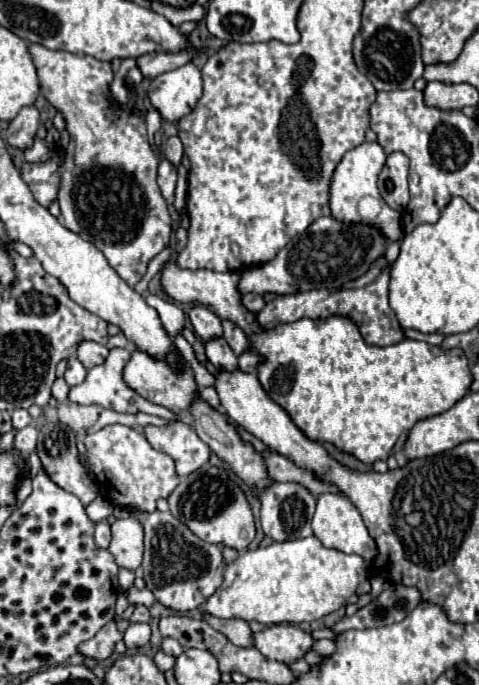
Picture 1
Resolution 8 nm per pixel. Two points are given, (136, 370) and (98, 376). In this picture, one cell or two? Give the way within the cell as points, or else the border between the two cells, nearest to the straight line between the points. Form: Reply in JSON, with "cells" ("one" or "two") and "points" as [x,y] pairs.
{"cells":"two","points":[[133,349],[131,360],[123,371],[127,385],[130,385],[131,389],[134,389],[141,397],[148,399],[151,403],[162,405],[172,412]]}

